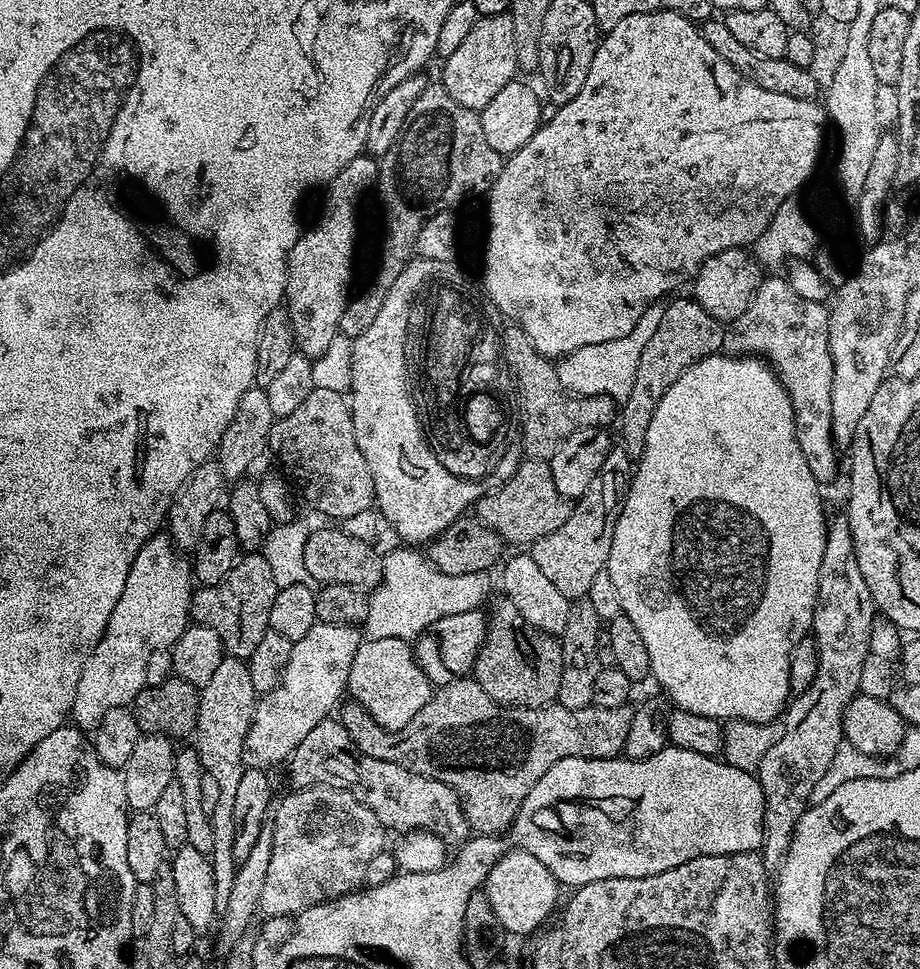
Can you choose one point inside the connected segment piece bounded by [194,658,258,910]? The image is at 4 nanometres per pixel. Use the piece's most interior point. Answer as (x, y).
(227, 706)

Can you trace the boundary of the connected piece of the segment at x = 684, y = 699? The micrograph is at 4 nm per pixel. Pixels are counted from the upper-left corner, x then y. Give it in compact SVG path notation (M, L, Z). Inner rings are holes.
M717 354L707 356L691 364L683 374L662 394L662 402L658 402L658 410L654 410L654 418L650 418L650 430L646 430L646 446L642 454L638 457L636 473L632 476L632 484L627 485L626 495L623 497L620 505L620 517L614 526L614 538L610 546L608 555L608 567L606 571L614 582L614 587L618 590L618 602L620 603L621 613L634 622L638 634L642 634L642 643L646 646L646 654L650 654L650 666L652 667L651 675L656 676L658 683L664 687L664 692L673 700L676 708L685 708L687 712L709 716L721 722L730 720L745 720L755 724L767 724L770 720L775 720L785 711L786 705L790 700L792 687L790 686L790 658L796 651L798 642L809 635L812 630L812 619L816 609L816 599L818 598L818 578L820 577L820 567L822 566L822 556L826 554L826 540L828 538L829 521L824 520L824 504L820 501L821 485L816 483L814 474L810 474L810 466L806 466L806 458L796 441L796 419L790 398L786 390L780 385L780 380L772 371L771 367L765 361L750 356L737 356L735 354Z

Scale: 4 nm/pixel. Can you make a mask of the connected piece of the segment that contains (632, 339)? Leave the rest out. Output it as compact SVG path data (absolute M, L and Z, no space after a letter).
M637 330L598 346L582 346L559 361L560 387L578 396L610 396L623 401L634 386L634 374L638 374L638 358L642 358L645 333Z

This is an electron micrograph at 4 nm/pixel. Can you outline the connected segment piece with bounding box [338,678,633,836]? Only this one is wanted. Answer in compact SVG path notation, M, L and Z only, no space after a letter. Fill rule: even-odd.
M461 678L456 680L456 688L444 688L444 704L436 708L436 712L444 712L444 736L432 736L432 728L440 724L440 720L436 720L436 712L432 712L432 716L424 716L424 724L420 724L420 728L412 728L412 732L407 732L404 728L397 732L388 732L378 726L374 718L370 718L370 714L361 704L346 704L339 709L341 712L338 712L338 719L346 734L350 734L354 746L358 746L362 754L370 754L370 758L382 758L398 766L406 766L406 770L414 774L434 778L450 786L460 799L469 829L482 836L500 836L511 829L526 794L534 790L534 782L538 782L538 778L542 778L542 774L546 774L546 770L550 770L554 762L571 756L591 760L611 760L619 757L624 750L633 713L628 704L617 708L593 706L582 710L563 708L559 702L545 704L542 708L505 708L503 704L495 704L474 678ZM468 720L476 720L476 728L472 728Z

